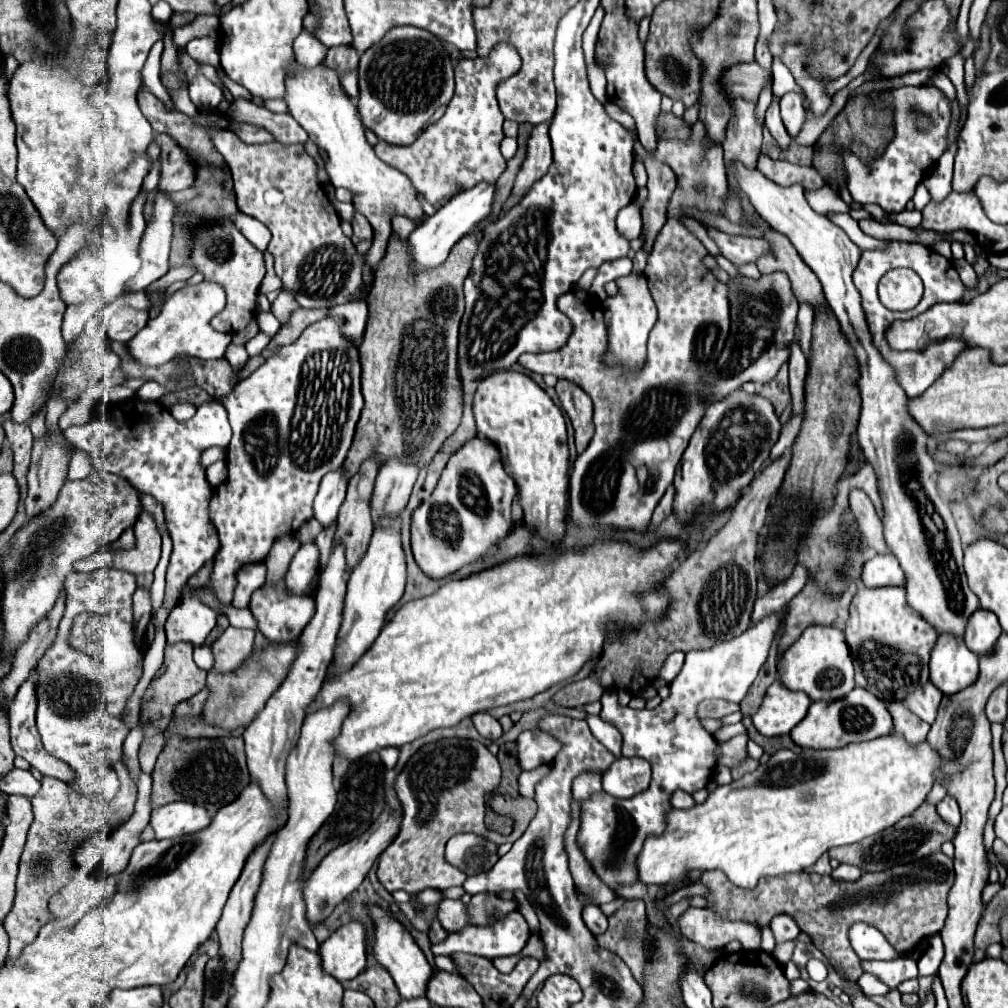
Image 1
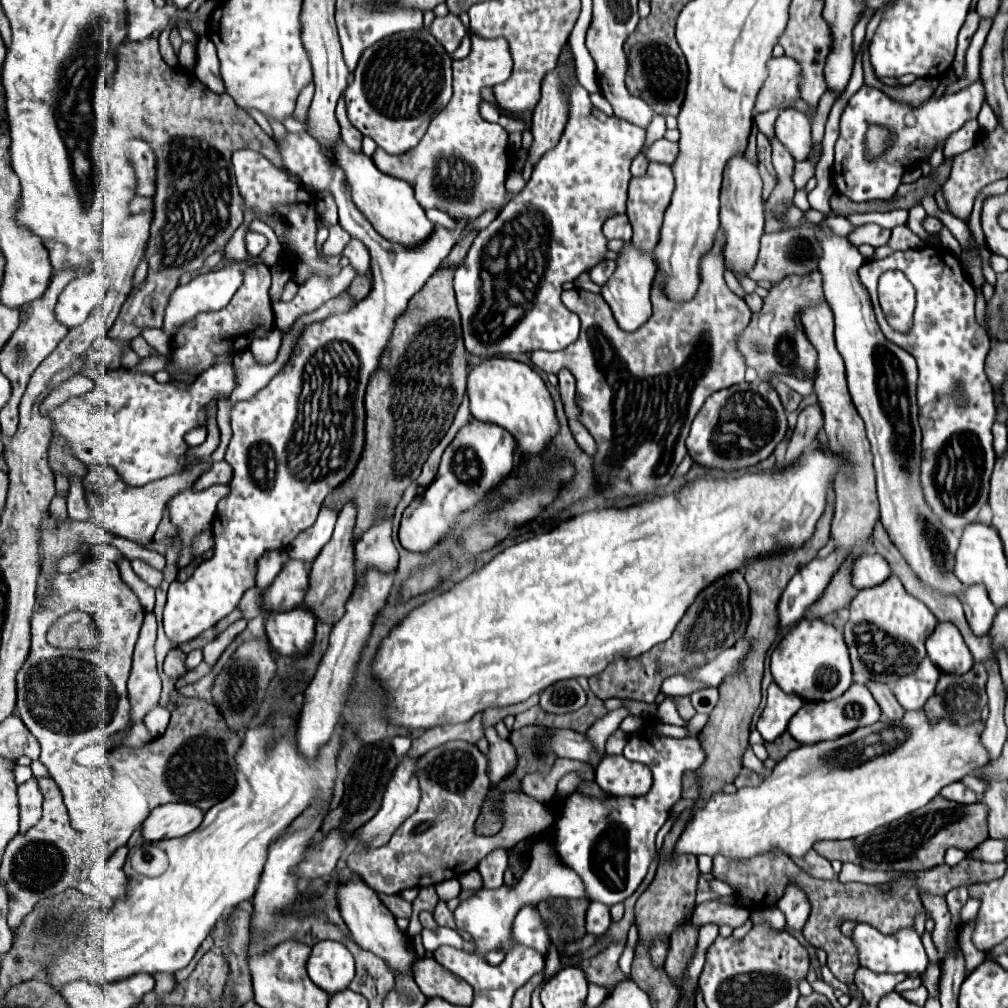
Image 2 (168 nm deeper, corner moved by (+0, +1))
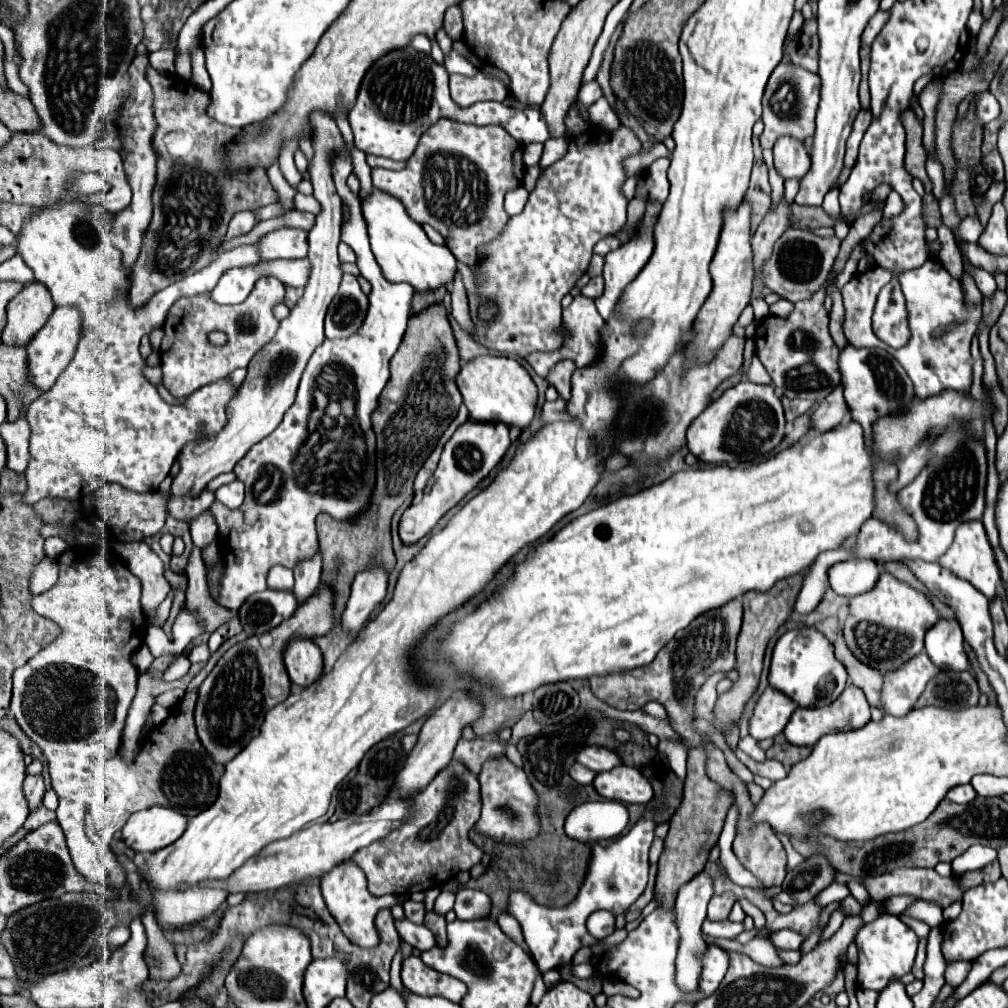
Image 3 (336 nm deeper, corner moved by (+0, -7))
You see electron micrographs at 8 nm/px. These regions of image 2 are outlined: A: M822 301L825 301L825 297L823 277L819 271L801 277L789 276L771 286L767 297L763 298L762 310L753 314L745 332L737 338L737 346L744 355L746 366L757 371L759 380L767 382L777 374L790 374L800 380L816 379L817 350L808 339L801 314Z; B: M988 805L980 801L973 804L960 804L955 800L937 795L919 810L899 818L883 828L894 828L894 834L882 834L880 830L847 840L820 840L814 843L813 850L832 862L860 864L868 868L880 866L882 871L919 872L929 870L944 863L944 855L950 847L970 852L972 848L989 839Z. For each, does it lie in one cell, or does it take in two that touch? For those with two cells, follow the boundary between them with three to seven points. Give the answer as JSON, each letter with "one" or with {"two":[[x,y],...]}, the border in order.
{"A":"one","B":"one"}

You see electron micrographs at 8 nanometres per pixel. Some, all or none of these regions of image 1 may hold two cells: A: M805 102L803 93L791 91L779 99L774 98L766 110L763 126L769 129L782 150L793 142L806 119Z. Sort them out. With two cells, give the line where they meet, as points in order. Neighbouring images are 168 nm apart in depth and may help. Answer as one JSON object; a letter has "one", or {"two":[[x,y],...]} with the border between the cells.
{"A":{"two":[[778,99],[781,121],[792,138]]}}

